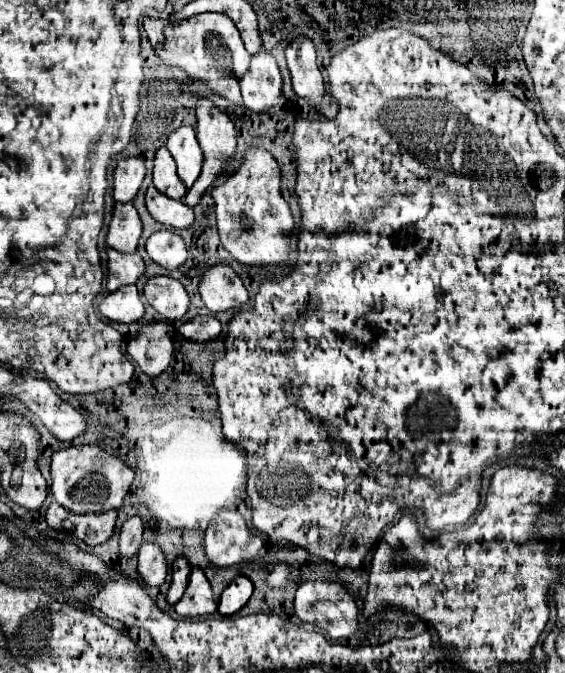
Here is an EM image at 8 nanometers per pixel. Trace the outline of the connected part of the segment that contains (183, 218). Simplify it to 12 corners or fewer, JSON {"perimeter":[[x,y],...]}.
{"perimeter":[[154,185],[146,191],[150,215],[164,227],[182,231],[194,211],[168,199]]}

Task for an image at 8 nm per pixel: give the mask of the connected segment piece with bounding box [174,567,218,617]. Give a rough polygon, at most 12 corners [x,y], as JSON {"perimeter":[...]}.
{"perimeter":[[200,567],[190,573],[182,599],[174,605],[180,617],[216,611],[212,587]]}

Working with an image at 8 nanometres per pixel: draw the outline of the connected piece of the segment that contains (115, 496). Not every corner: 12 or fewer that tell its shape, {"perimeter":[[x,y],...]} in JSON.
{"perimeter":[[98,445],[52,455],[50,489],[72,513],[118,509],[134,471]]}

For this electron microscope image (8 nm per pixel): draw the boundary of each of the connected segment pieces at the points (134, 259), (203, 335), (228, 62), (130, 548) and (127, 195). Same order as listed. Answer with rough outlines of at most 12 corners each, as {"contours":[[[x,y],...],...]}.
{"contours":[[[108,249],[108,291],[144,275],[140,253]],[[194,317],[180,333],[194,343],[216,341],[222,325],[216,317]],[[200,13],[164,29],[164,59],[242,103],[250,69],[234,21]],[[130,517],[120,529],[120,553],[138,553],[144,525]],[[128,157],[114,169],[114,199],[134,201],[142,179],[142,159]]]}

